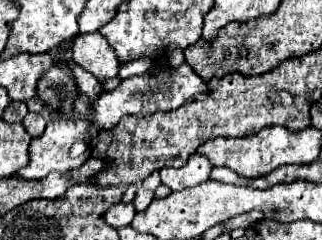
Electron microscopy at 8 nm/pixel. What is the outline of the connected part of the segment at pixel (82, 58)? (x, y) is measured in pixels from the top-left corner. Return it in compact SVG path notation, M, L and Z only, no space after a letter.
M99 32L77 34L73 42L73 60L99 82L115 78L119 74L119 60Z

